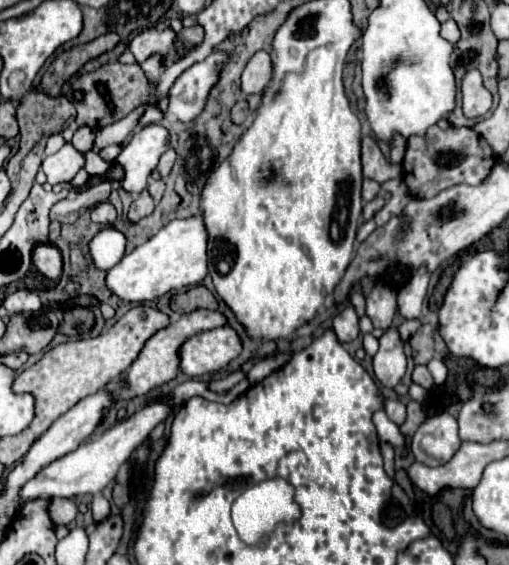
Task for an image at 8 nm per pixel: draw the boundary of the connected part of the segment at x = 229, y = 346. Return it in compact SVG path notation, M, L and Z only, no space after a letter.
M220 326L204 330L202 334L186 338L180 346L180 372L192 378L204 376L206 372L218 372L226 368L228 362L240 354L240 350L240 338L232 328Z

